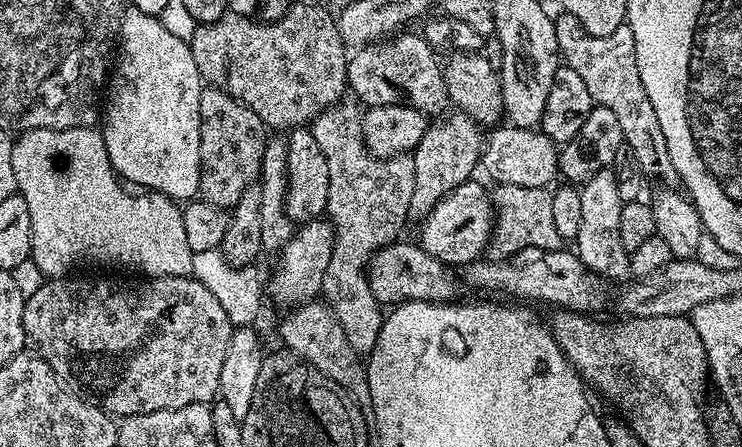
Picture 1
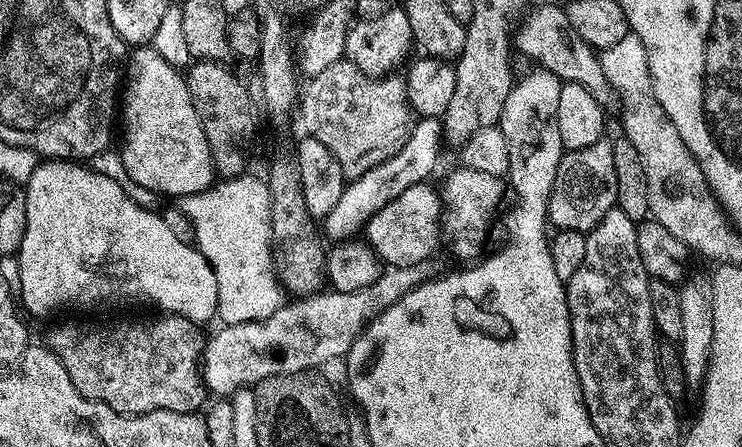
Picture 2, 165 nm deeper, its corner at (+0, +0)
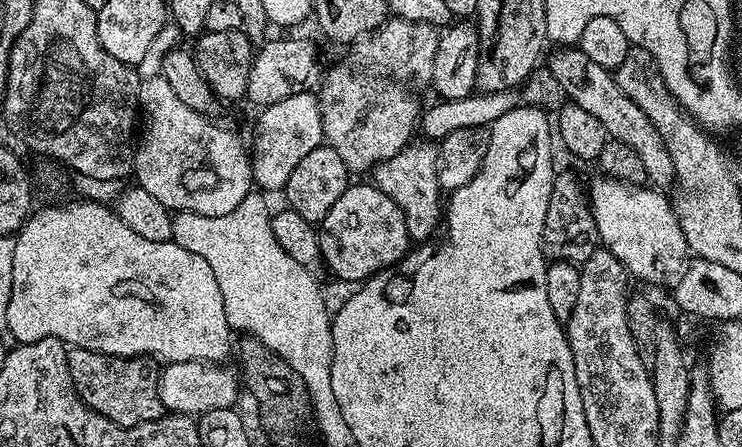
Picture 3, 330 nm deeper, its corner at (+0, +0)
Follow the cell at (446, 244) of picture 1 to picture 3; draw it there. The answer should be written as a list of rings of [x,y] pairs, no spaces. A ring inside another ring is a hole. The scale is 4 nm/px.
[[[371,182],[349,183],[342,198],[330,206],[330,214],[320,220],[318,235],[325,269],[340,280],[363,282],[374,273],[394,266],[410,251],[410,237],[402,210],[394,198],[386,198],[386,194]]]

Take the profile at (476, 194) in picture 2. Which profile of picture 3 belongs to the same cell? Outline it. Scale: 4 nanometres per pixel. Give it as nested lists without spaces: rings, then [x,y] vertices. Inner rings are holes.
[[[409,142],[401,152],[394,154],[386,162],[371,169],[370,180],[386,198],[394,198],[394,202],[402,210],[406,218],[406,230],[409,237],[416,242],[424,242],[436,227],[442,224],[442,189],[436,173],[438,164],[432,156],[417,142]]]

